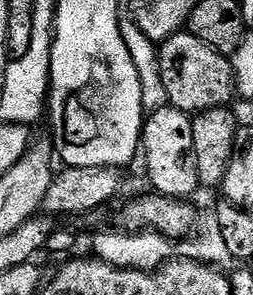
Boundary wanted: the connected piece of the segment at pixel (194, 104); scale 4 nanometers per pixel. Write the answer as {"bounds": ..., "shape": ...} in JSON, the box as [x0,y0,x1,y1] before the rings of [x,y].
{"bounds":[158,32,236,115],"shape":[[[189,32],[169,36],[158,47],[161,81],[165,84],[167,101],[181,112],[197,115],[218,106],[230,107],[236,97],[235,73],[231,59],[213,49],[205,40],[197,40]]]}

